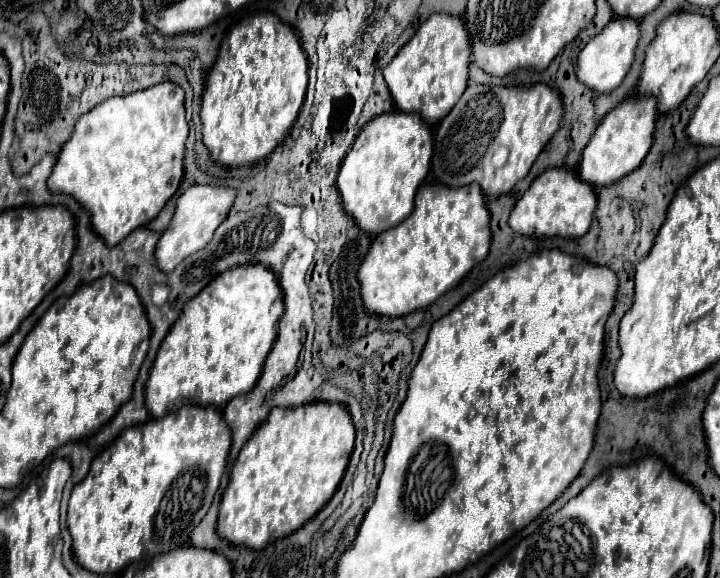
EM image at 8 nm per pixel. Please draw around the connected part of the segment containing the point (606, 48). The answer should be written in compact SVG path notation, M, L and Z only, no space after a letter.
M620 16L612 18L610 24L598 36L594 36L586 44L586 48L580 52L580 56L578 56L578 80L600 94L612 92L614 88L618 88L622 84L624 76L628 74L628 70L634 62L638 40L640 40L640 30L638 30L636 20L620 18Z

